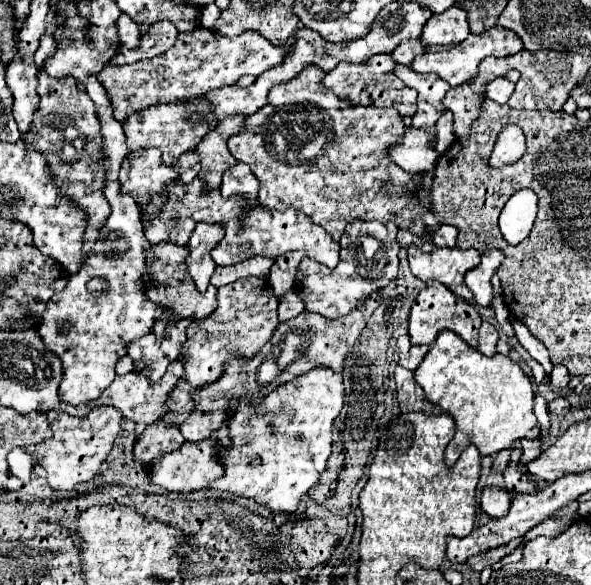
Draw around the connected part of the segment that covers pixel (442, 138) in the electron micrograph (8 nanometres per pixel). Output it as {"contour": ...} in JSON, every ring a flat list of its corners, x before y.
{"contour":[[449,110,437,120,437,132,435,132,435,136,437,136,435,150,439,154,443,154,451,146,451,142,455,140,455,134,453,134,453,114]]}

